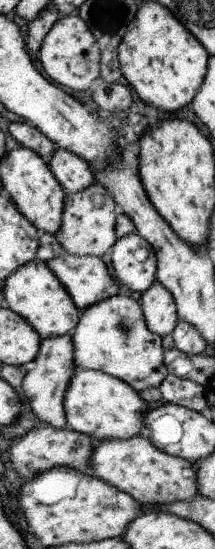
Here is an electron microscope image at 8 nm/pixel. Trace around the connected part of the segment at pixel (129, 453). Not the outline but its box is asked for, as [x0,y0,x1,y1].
[89,434,198,506]

